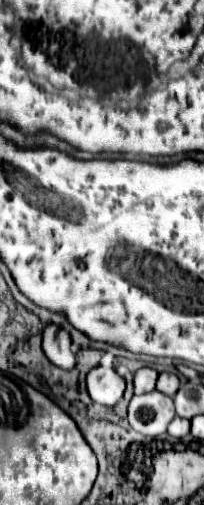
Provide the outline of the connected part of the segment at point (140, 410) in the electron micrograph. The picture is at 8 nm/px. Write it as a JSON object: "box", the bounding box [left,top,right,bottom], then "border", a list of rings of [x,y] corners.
{"box":[128,390,176,436],"border":[[[152,390],[142,396],[134,396],[128,408],[130,426],[146,436],[160,436],[176,416],[174,402],[170,396]]]}

